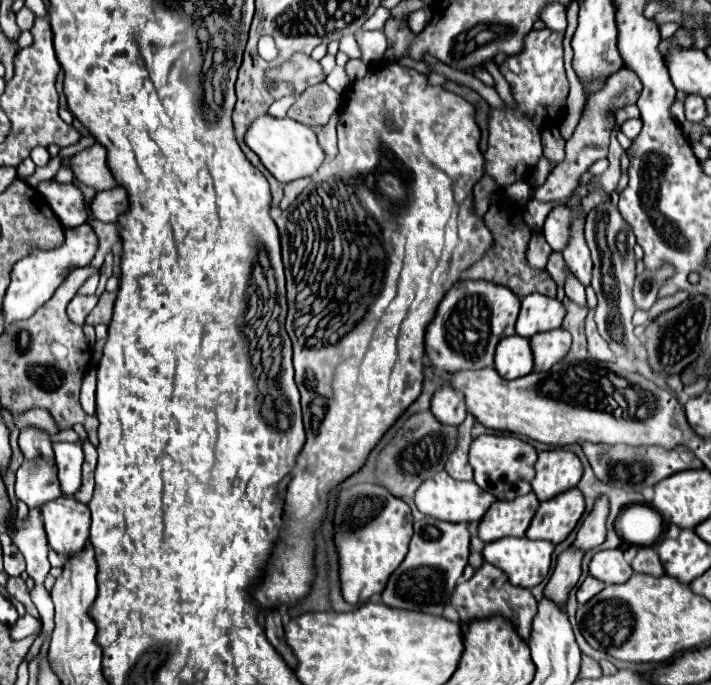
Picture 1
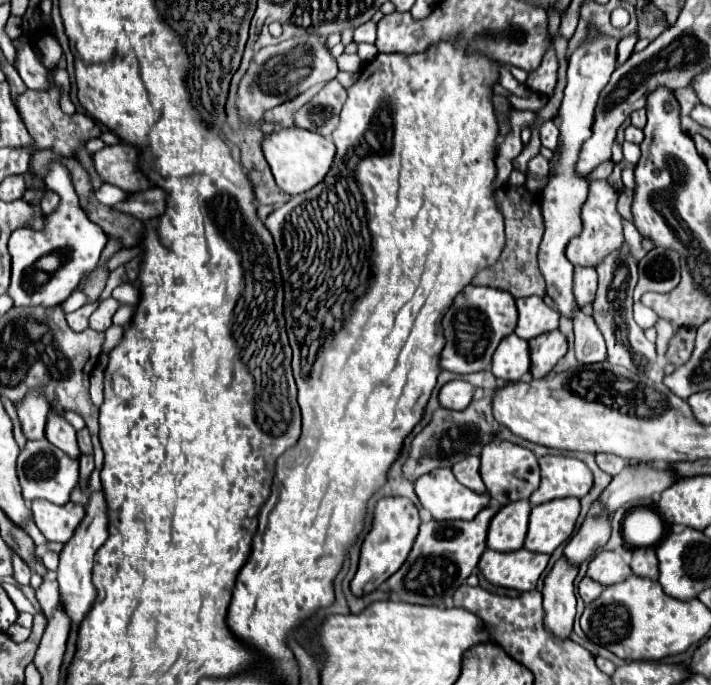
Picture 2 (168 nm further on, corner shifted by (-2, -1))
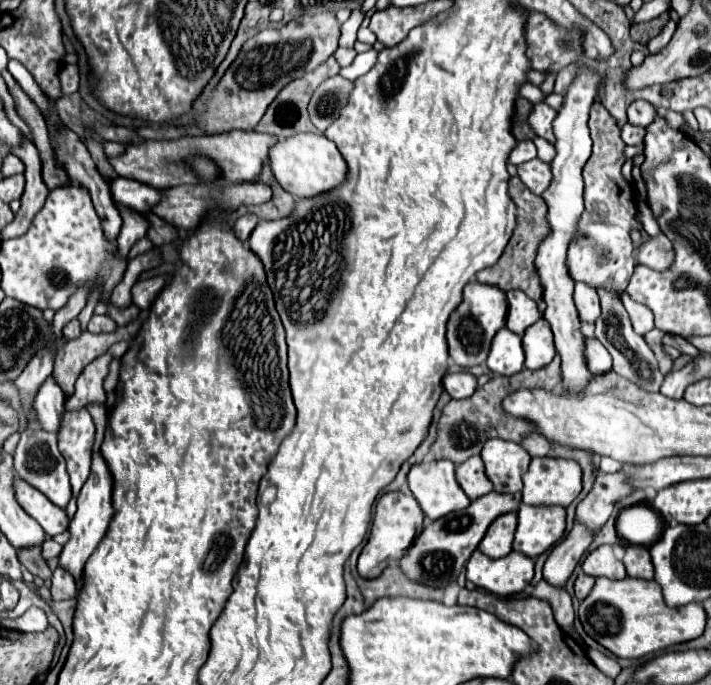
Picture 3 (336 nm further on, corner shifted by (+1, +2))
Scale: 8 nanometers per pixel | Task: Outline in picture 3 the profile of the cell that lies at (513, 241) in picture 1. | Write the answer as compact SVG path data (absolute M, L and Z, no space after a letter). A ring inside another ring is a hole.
M513 176L511 182L509 182L509 196L511 200L515 202L517 206L517 226L513 230L513 236L509 240L509 244L505 246L501 258L497 260L497 264L493 264L491 268L485 268L481 272L475 274L475 280L481 282L481 284L491 284L491 286L499 286L503 292L509 292L509 290L523 290L529 298L533 300L539 300L541 298L541 284L539 284L539 278L537 278L537 272L535 272L535 266L533 266L533 260L535 260L535 250L539 246L539 242L545 238L545 234L549 232L549 224L547 224L547 206L543 204L543 198L541 196L535 196L521 180L519 176Z

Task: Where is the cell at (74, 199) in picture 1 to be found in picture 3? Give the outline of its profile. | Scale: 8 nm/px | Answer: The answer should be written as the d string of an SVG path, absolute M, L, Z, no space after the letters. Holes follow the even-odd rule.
M129 178L111 180L111 194L117 204L133 208L137 212L149 212L151 206L159 202L159 192L155 188Z

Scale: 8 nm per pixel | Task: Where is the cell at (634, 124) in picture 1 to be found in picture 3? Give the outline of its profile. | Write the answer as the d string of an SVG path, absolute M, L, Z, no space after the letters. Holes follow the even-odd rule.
M625 124L621 128L621 138L625 144L629 146L637 146L637 144L643 144L643 138L645 138L645 128L637 128L633 124Z

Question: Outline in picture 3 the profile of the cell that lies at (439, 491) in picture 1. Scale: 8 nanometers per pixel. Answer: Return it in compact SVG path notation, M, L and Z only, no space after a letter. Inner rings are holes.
M451 460L415 464L409 470L407 484L423 514L431 520L437 520L455 510L463 510L471 504L469 496L455 480L455 464Z

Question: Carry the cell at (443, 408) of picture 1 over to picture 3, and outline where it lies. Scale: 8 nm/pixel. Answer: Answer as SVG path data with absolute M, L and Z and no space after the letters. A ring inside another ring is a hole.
M457 372L457 374L447 374L443 378L443 386L449 392L453 400L463 400L469 398L475 388L477 388L477 378L471 372Z

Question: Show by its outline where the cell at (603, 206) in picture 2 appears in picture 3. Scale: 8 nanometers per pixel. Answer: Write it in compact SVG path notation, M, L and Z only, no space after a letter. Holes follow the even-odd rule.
M595 102L591 108L589 130L593 140L593 154L583 168L585 178L585 212L579 222L581 236L573 238L567 250L567 268L575 282L587 282L589 286L605 286L615 290L619 296L627 288L629 278L635 270L633 242L629 238L631 228L639 228L635 220L633 188L621 186L621 166L625 162L623 148L625 142L619 136L619 128L613 116L605 110L603 104Z

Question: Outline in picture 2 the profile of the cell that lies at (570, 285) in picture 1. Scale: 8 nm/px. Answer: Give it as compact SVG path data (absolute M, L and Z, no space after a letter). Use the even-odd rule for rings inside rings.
M576 309L574 317L574 335L576 335L574 349L578 363L592 365L592 363L602 363L606 359L606 345L602 333L596 329L592 317L586 317L580 309Z

